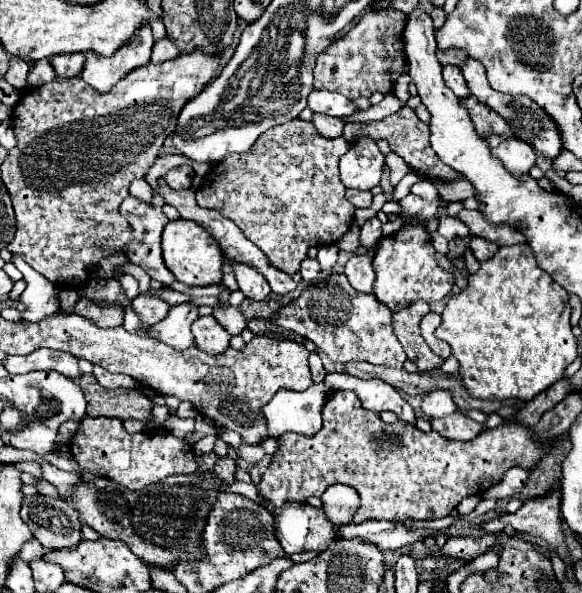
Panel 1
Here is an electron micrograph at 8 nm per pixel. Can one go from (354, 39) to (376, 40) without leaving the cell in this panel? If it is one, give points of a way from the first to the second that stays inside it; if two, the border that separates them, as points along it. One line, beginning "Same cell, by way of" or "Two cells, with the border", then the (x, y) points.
Same cell, by way of (365, 44)

